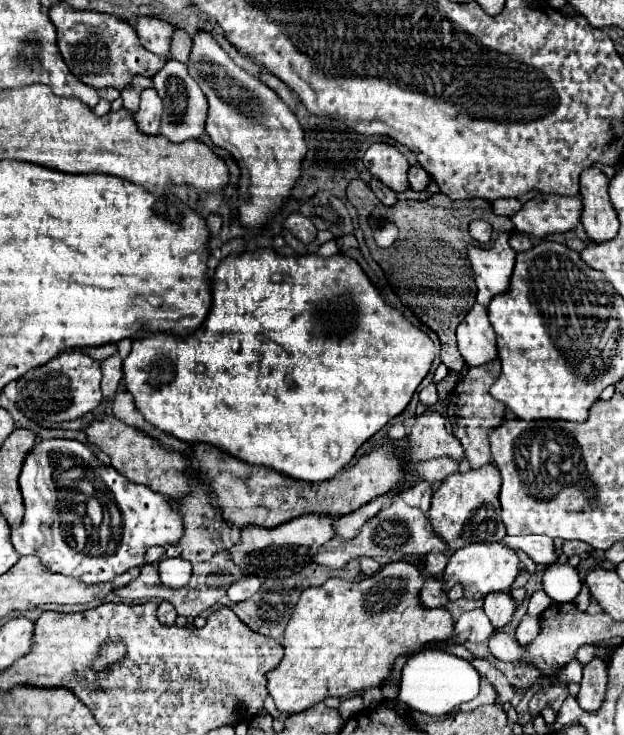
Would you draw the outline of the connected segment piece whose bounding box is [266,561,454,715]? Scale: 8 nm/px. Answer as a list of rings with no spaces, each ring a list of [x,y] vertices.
[[[400,561],[400,563],[388,563],[388,565],[384,565],[384,569],[382,569],[380,573],[376,573],[376,575],[372,575],[372,577],[366,577],[366,579],[362,579],[360,583],[356,583],[356,581],[344,581],[344,579],[328,579],[322,587],[310,587],[310,589],[302,591],[300,601],[298,601],[298,605],[294,607],[294,613],[292,613],[292,617],[290,617],[286,629],[284,629],[284,641],[282,641],[284,657],[282,657],[282,661],[278,663],[278,667],[274,667],[272,671],[266,673],[266,677],[268,677],[268,691],[270,691],[270,695],[272,695],[274,703],[276,703],[278,713],[296,715],[296,713],[302,713],[302,711],[314,707],[316,703],[324,701],[326,697],[348,697],[348,695],[356,695],[356,693],[360,693],[360,691],[363,691],[362,698],[366,708],[371,708],[383,703],[386,699],[381,693],[380,685],[390,677],[390,673],[392,673],[392,669],[394,669],[394,661],[396,661],[400,655],[412,655],[412,653],[416,653],[416,651],[418,651],[422,645],[426,645],[426,643],[444,641],[444,639],[448,639],[448,637],[452,635],[452,631],[454,631],[452,617],[450,617],[450,613],[448,613],[446,609],[426,609],[426,607],[420,607],[418,591],[420,591],[420,587],[424,585],[424,581],[426,581],[426,577],[424,577],[414,565]]]

